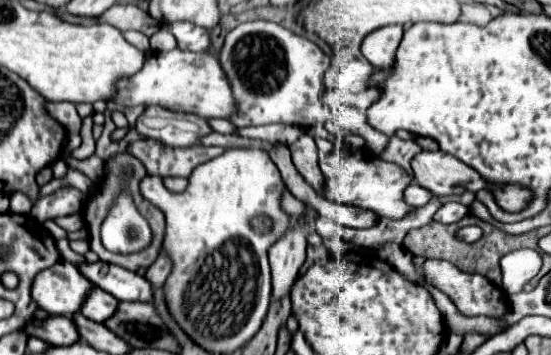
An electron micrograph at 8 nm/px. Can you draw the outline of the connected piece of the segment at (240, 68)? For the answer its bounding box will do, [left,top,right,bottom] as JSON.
[219,21,337,129]

